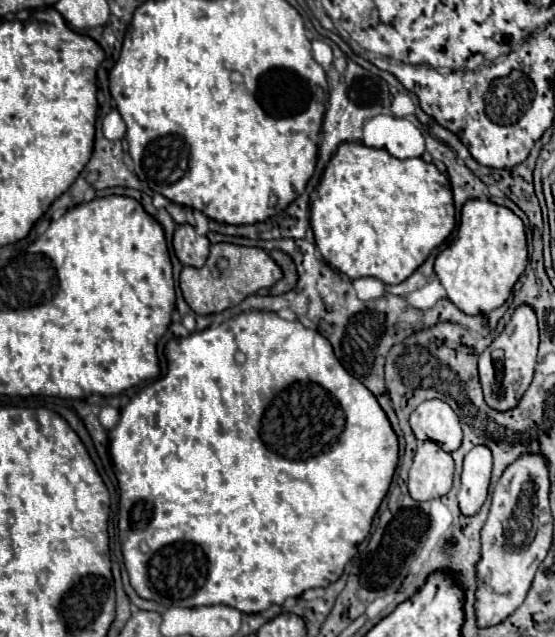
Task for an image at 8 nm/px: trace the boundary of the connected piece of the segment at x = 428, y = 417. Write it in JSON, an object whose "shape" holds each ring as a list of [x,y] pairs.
{"shape":[[[431,399],[421,403],[411,413],[409,423],[419,441],[431,439],[439,443],[447,453],[461,445],[461,421],[445,401]]]}

